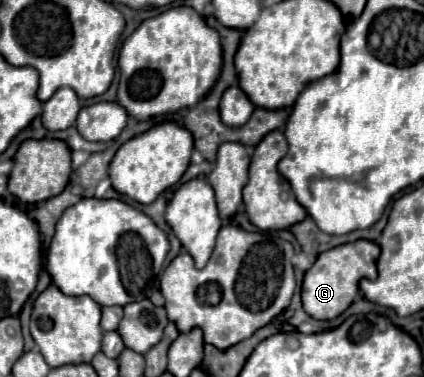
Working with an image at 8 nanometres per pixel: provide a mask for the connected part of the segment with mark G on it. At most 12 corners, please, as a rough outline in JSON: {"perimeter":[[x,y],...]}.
{"perimeter":[[356,240],[322,252],[304,274],[304,310],[340,316],[380,248]]}

